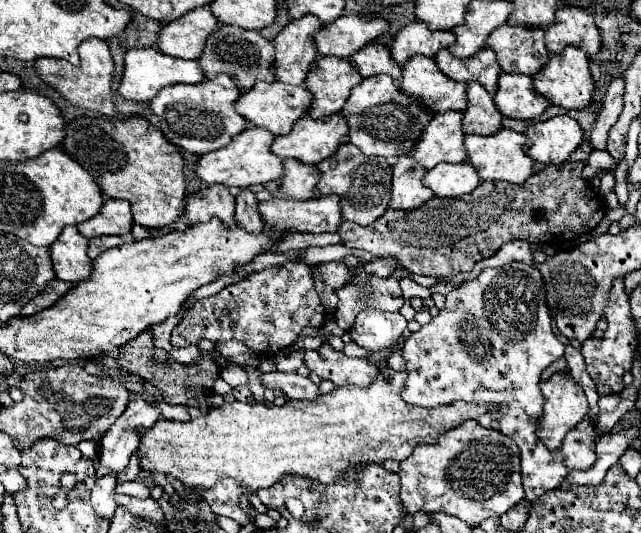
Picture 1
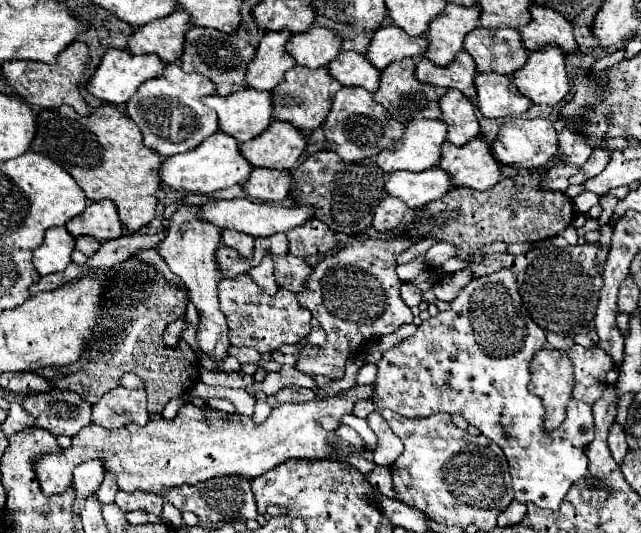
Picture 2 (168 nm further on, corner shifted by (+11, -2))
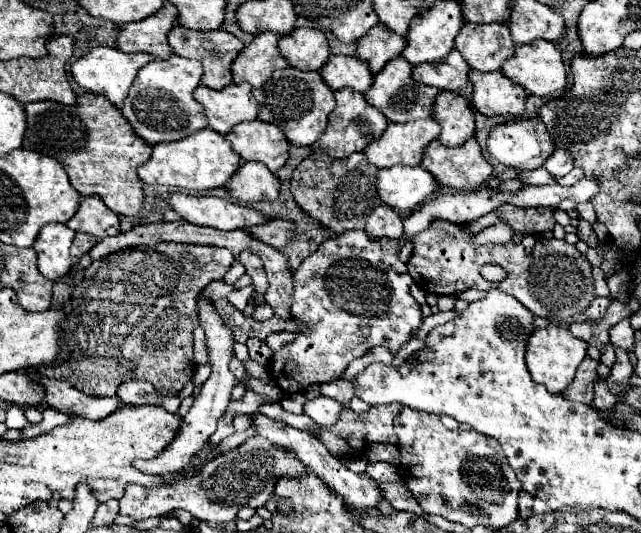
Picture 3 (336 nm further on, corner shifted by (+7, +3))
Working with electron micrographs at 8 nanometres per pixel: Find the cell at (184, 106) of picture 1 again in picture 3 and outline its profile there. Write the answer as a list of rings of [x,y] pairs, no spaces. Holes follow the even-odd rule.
[[[172,54],[168,60],[152,60],[140,68],[120,112],[130,122],[136,136],[148,144],[186,138],[208,126],[204,108],[192,98],[192,90],[200,86],[200,76],[202,66],[196,60],[186,60],[178,54]]]

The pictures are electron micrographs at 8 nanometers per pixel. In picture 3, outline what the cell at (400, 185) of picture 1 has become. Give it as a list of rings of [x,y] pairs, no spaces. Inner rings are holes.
[[[380,204],[368,216],[364,232],[372,240],[380,240],[380,238],[394,240],[394,238],[400,238],[402,232],[404,232],[404,228],[402,228],[402,216],[396,210],[392,210],[390,206]]]

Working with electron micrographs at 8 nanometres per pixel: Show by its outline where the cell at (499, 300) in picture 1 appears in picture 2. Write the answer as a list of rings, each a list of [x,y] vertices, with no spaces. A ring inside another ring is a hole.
[[[500,269],[492,275],[472,279],[464,291],[460,291],[460,295],[450,301],[450,309],[430,317],[428,323],[424,321],[412,337],[406,337],[392,349],[384,351],[382,361],[378,363],[374,403],[410,419],[428,417],[434,413],[460,413],[470,425],[478,427],[486,437],[502,447],[510,463],[516,501],[532,501],[538,507],[556,511],[572,483],[582,477],[590,477],[586,447],[594,439],[594,423],[590,405],[570,399],[566,421],[552,433],[544,431],[544,407],[540,397],[528,391],[528,383],[532,375],[532,357],[546,347],[546,333],[530,319],[518,293],[516,275],[510,269]]]

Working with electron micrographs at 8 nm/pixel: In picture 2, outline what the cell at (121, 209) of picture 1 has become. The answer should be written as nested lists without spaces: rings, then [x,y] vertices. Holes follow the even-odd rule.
[[[108,199],[90,203],[86,211],[66,223],[70,235],[90,235],[98,241],[116,239],[122,235],[122,223],[116,215],[116,205]]]

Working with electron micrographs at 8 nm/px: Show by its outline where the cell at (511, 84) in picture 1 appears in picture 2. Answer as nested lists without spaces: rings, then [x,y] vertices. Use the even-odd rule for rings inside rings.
[[[478,73],[474,79],[478,91],[478,111],[484,117],[520,117],[532,105],[510,77],[498,73]]]

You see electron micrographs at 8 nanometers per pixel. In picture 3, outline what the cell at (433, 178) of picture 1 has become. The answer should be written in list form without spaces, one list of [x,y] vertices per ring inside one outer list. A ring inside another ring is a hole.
[[[392,166],[378,170],[378,198],[382,204],[402,212],[420,206],[434,190],[436,180],[422,166]]]

